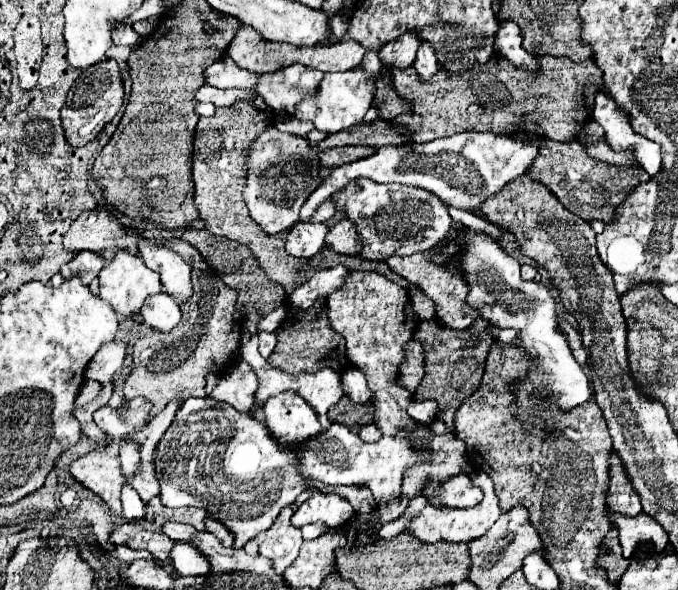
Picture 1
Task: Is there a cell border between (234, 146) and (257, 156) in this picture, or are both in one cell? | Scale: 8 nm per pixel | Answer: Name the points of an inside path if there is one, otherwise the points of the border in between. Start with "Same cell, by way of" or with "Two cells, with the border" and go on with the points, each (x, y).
Two cells, with the border (269, 118), (267, 127), (257, 136), (255, 141), (252, 141), (250, 148), (247, 148), (245, 158), (246, 178), (243, 193)

